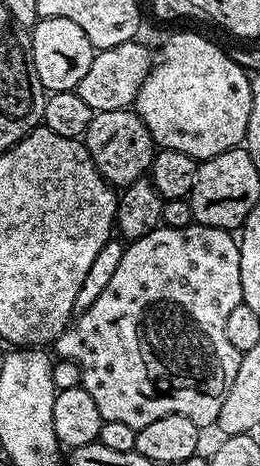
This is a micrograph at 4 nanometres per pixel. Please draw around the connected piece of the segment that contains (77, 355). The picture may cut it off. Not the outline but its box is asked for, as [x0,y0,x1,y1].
[52,223,242,429]

